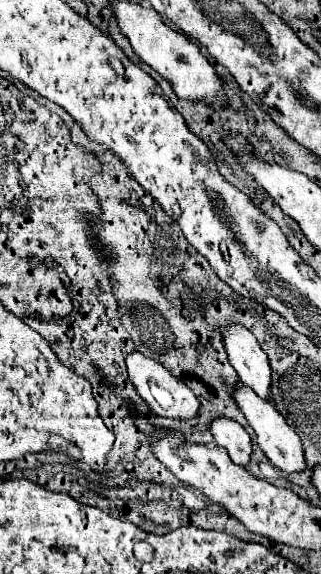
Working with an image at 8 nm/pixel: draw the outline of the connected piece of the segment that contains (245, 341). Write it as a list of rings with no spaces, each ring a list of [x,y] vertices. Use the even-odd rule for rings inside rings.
[[[237,322],[219,326],[219,334],[223,338],[229,364],[235,368],[239,380],[255,390],[255,394],[259,394],[261,398],[269,398],[271,368],[267,354],[261,350],[255,336]]]

